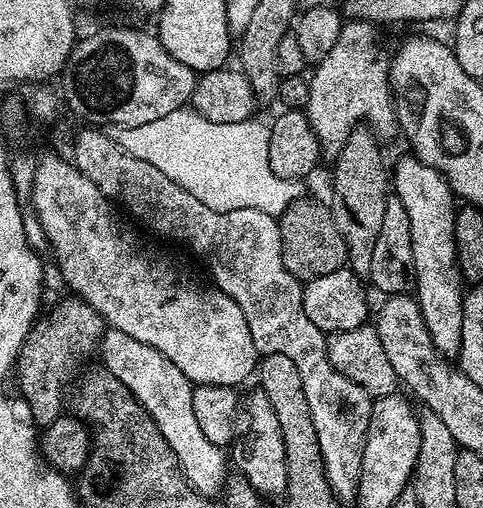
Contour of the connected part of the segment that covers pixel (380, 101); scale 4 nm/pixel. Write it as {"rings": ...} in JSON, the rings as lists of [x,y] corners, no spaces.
{"rings":[[[345,20],[342,31],[338,35],[338,43],[334,43],[334,47],[328,52],[326,59],[315,62],[313,69],[316,70],[310,73],[308,83],[310,99],[306,112],[310,127],[325,154],[340,153],[346,139],[361,123],[367,123],[372,132],[380,139],[384,139],[387,133],[395,134],[397,132],[396,105],[392,102],[392,86],[388,83],[388,72],[392,66],[390,49],[384,46],[379,32],[381,33],[381,30],[371,21]]]}

